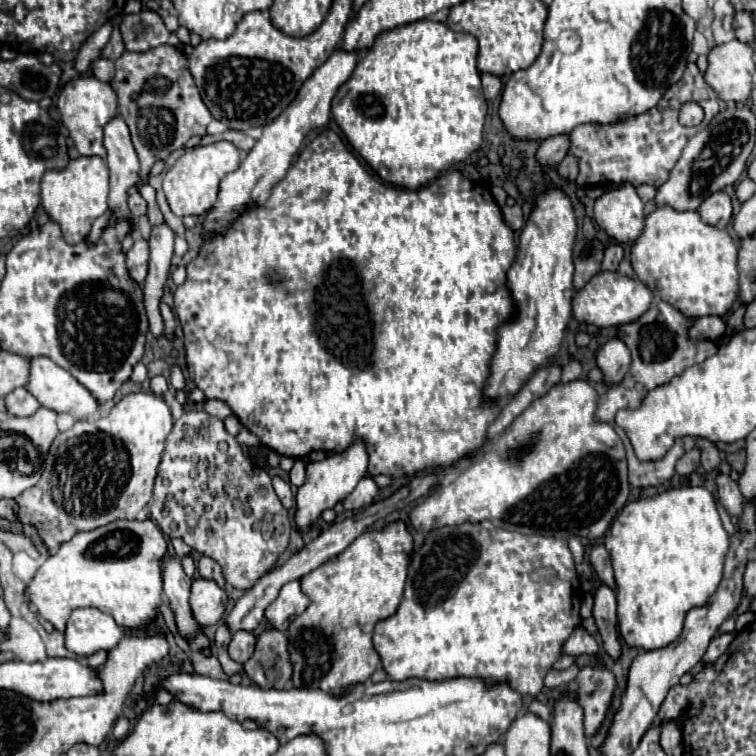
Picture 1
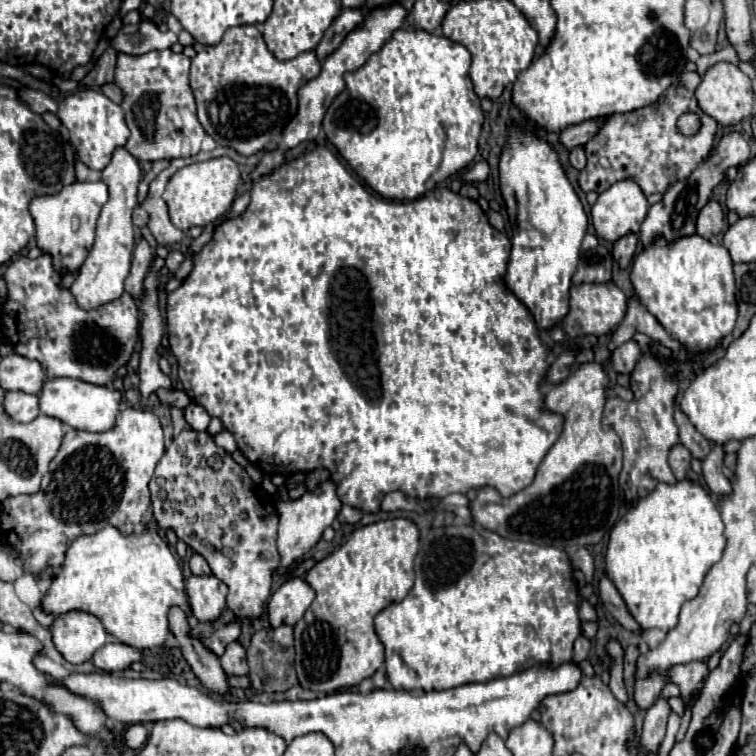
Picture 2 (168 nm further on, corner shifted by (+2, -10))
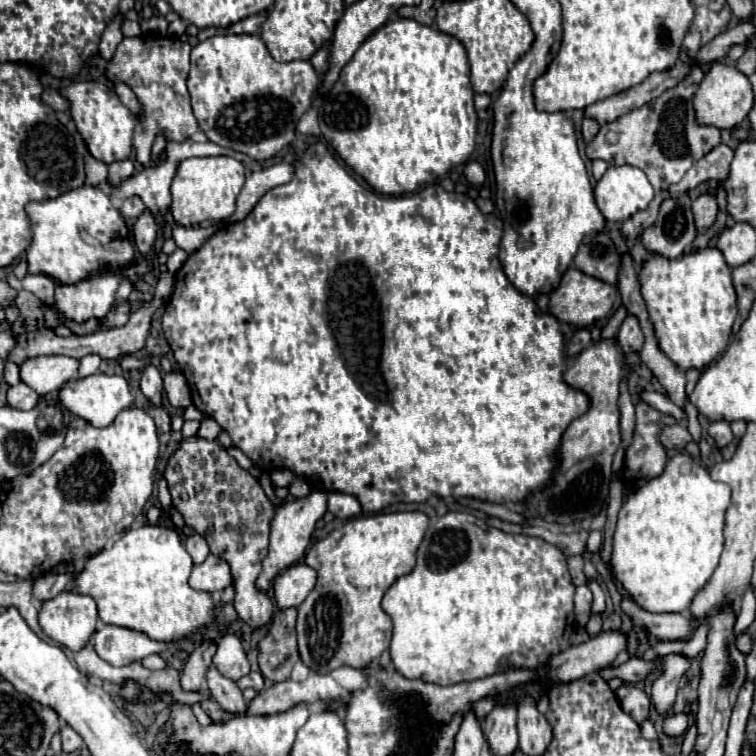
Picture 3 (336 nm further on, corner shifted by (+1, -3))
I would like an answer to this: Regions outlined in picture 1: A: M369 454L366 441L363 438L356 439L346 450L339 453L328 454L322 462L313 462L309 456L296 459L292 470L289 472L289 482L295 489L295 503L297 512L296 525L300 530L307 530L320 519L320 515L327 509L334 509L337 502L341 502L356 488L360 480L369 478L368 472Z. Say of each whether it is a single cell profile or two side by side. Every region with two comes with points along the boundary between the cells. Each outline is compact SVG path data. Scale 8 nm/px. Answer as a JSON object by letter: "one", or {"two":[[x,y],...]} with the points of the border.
{"A":{"two":[[299,459],[304,464],[304,481],[295,489]]}}

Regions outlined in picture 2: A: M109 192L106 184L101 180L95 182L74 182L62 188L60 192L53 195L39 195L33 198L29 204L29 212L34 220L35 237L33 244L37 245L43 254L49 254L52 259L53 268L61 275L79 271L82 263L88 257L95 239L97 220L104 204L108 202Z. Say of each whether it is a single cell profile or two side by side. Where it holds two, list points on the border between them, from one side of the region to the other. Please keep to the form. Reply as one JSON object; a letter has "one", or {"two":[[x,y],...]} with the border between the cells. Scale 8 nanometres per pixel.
{"A":"one"}

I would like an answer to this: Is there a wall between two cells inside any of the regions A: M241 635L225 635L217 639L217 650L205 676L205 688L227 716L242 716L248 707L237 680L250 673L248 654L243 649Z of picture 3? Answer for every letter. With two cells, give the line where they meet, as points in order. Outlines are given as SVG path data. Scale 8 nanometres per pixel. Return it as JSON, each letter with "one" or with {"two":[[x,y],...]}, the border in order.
{"A":{"two":[[212,663],[223,675],[228,676],[235,682]]}}

